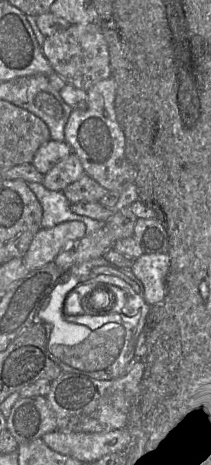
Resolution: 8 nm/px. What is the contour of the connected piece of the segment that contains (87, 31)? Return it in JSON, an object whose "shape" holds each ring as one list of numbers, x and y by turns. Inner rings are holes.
{"shape":[[97,23,71,24,64,30,45,36,42,50,53,71,76,88,87,91,97,82,111,77,109,49]]}

